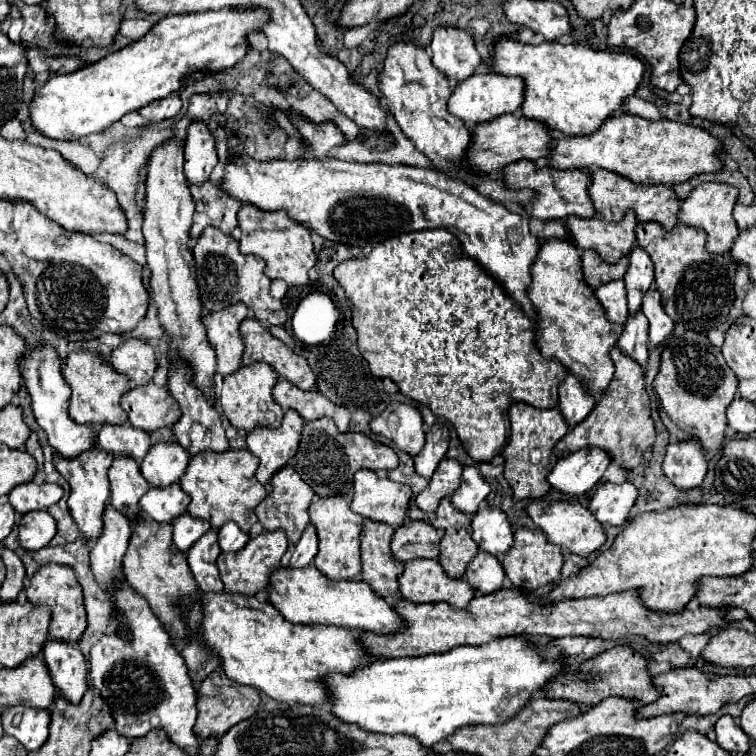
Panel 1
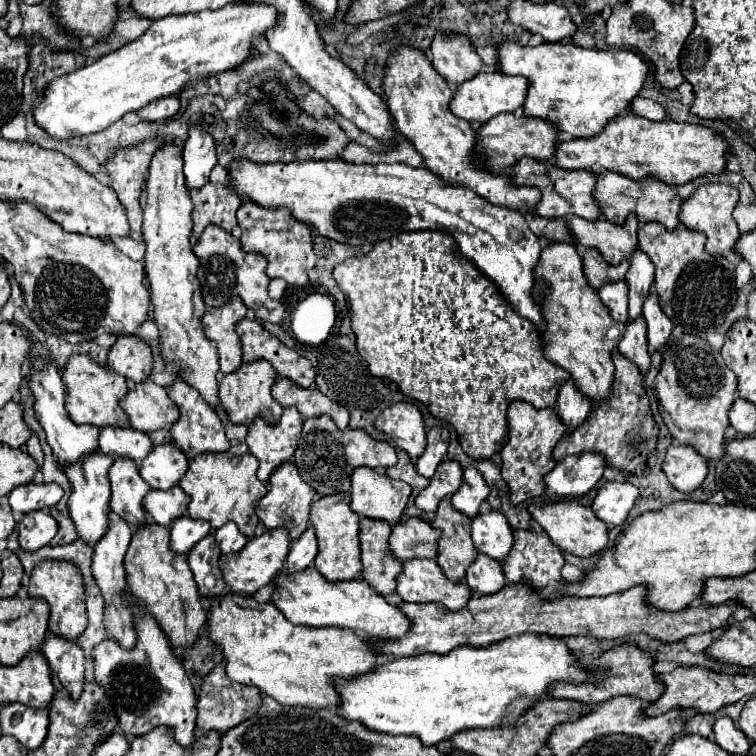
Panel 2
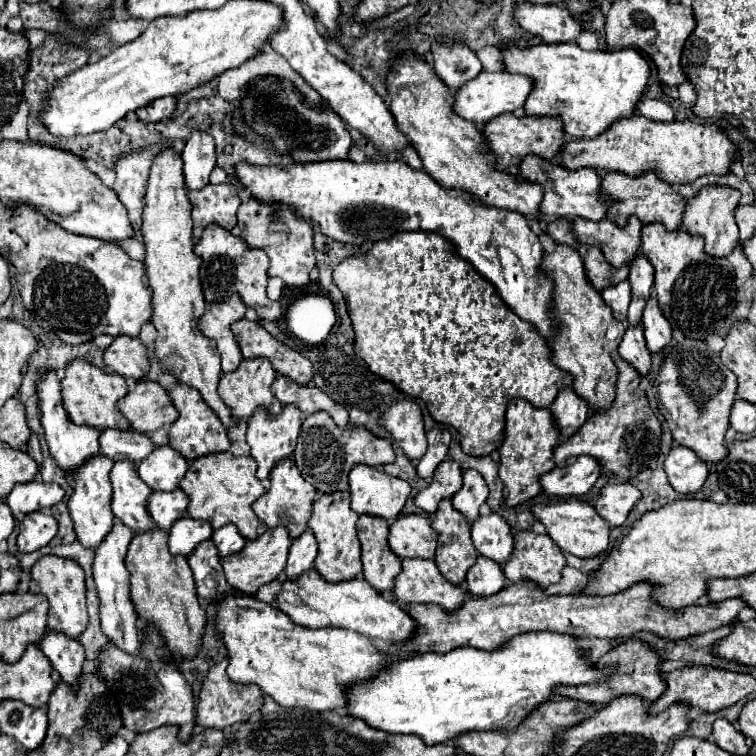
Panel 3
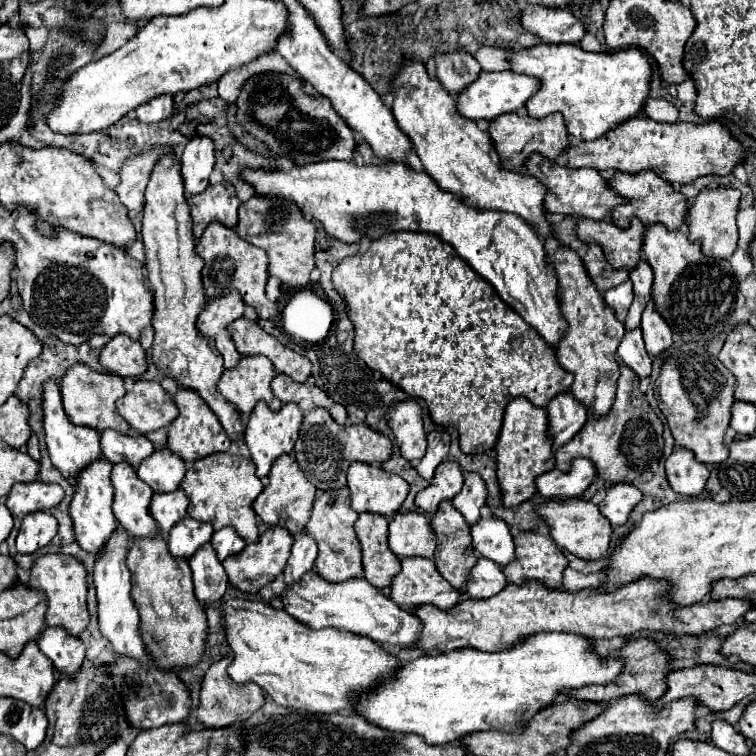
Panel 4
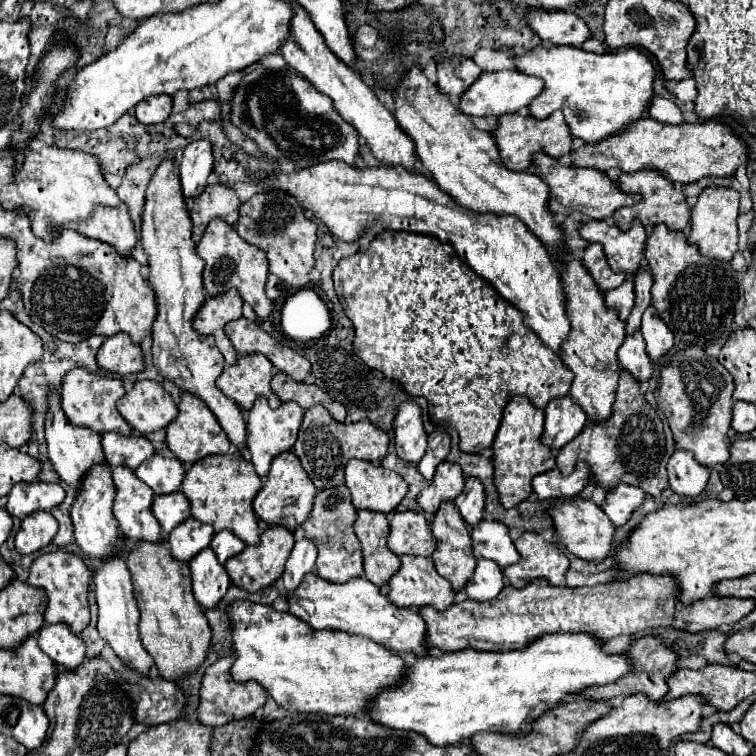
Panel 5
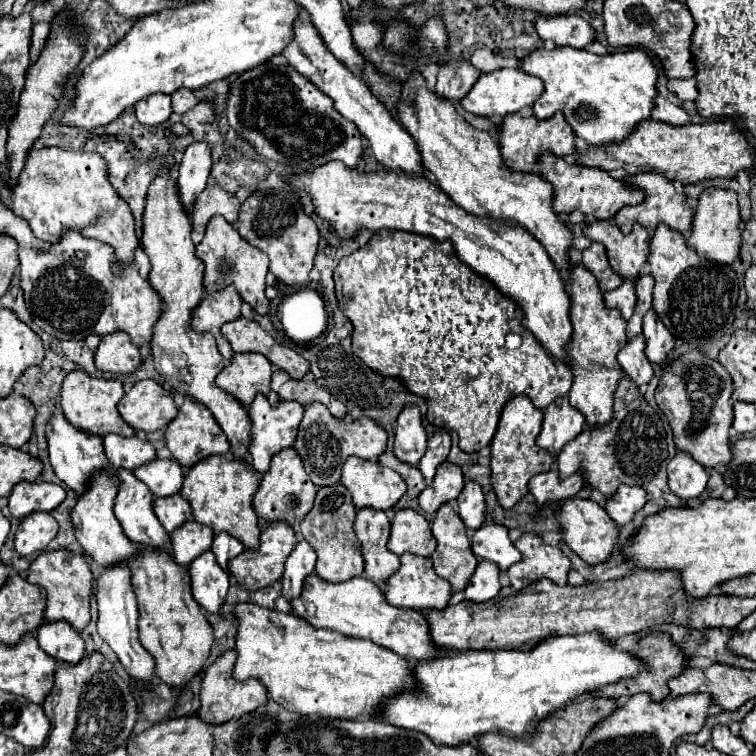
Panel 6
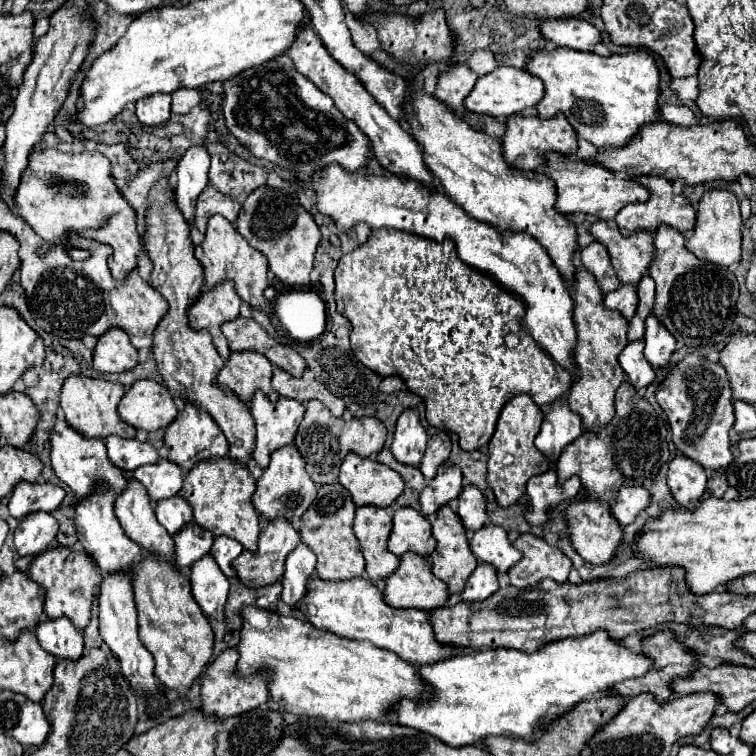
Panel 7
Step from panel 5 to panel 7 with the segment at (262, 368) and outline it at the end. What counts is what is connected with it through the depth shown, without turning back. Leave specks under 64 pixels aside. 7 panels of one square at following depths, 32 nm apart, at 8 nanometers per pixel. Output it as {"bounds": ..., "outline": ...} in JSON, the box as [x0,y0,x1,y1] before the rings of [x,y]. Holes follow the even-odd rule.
{"bounds":[218,352,278,402],"outline":[[[230,352],[218,382],[236,392],[244,402],[250,402],[254,390],[262,390],[270,400],[278,400],[278,392],[272,388],[272,364],[256,352]]]}

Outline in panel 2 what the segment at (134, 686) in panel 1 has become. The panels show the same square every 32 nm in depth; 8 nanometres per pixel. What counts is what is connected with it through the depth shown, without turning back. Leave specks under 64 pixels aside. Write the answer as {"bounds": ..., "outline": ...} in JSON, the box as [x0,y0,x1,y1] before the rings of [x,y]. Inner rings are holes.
{"bounds":[94,594,196,746],"outline":[[[130,594],[126,600],[134,608],[138,644],[134,650],[124,650],[114,640],[104,640],[98,644],[94,648],[94,678],[100,686],[104,686],[108,698],[114,702],[120,730],[142,736],[156,726],[170,726],[174,728],[176,742],[190,746],[194,742],[196,726],[196,696],[188,676],[184,674],[182,660],[172,652],[156,620],[148,614],[142,614]]]}

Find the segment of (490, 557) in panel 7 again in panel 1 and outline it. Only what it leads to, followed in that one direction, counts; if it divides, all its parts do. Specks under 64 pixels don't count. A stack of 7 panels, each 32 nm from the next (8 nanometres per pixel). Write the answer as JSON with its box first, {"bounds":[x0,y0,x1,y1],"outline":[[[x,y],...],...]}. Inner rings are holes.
{"bounds":[472,508,512,558],"outline":[[[500,508],[478,510],[472,518],[472,540],[480,550],[502,558],[512,548],[512,526]]]}

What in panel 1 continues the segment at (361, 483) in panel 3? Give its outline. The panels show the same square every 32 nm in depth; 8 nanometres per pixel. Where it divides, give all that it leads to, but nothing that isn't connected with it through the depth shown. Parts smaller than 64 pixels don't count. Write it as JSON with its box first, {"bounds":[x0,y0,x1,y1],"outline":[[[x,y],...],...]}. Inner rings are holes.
{"bounds":[350,468,410,528],"outline":[[[362,468],[354,476],[354,498],[350,508],[364,518],[398,528],[406,518],[410,496],[410,486],[390,478],[380,478],[376,472]]]}

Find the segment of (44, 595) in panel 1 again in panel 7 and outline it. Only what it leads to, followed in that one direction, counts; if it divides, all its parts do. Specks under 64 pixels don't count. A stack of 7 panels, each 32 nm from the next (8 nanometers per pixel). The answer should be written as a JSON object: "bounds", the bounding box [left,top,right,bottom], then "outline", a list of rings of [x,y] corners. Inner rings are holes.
{"bounds":[30,548,102,628],"outline":[[[50,548],[34,558],[30,566],[30,578],[46,590],[44,614],[48,618],[68,616],[76,628],[84,628],[90,622],[90,608],[102,580],[92,556],[86,556],[86,552],[76,552],[72,548]]]}

